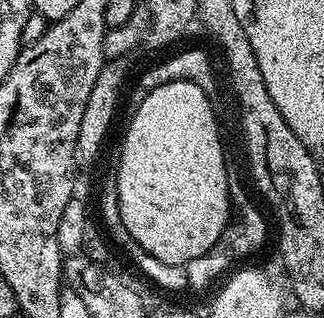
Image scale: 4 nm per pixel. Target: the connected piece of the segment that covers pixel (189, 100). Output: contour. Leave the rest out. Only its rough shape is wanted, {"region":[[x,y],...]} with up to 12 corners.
{"region":[[157,86],[116,175],[128,234],[186,265],[230,223],[211,97]]}

